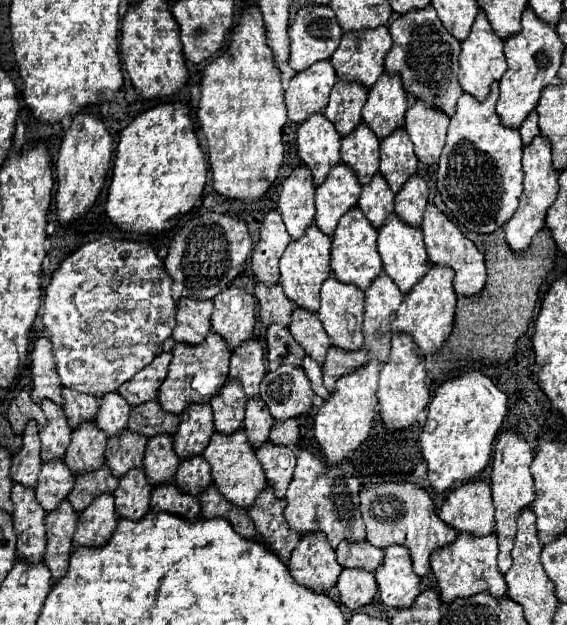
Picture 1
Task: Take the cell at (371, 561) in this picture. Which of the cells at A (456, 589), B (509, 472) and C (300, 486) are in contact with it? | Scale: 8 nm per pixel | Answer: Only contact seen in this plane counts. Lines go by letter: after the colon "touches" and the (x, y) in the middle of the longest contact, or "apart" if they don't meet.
A: apart
B: apart
C: touches (349, 541)

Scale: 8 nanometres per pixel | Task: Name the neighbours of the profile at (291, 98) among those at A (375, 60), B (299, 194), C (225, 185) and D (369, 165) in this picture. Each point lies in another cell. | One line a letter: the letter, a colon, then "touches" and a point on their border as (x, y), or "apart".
A: touches (334, 69)
B: apart
C: touches (285, 106)
D: apart

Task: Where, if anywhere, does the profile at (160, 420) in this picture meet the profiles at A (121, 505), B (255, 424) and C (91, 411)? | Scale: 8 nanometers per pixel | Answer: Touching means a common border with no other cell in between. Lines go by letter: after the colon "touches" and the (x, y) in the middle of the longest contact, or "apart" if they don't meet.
A: apart
B: apart
C: apart

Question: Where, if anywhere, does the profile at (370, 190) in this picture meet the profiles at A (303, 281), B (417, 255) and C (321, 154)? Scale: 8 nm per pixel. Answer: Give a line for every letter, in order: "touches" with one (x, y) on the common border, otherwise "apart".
A: apart
B: touches (385, 220)
C: apart

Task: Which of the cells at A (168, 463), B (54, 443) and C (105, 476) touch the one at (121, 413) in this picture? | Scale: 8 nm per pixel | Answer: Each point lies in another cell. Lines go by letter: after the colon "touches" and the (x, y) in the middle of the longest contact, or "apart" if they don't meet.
A: apart
B: apart
C: apart

